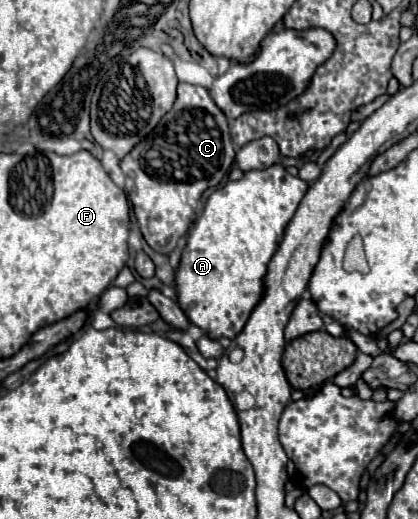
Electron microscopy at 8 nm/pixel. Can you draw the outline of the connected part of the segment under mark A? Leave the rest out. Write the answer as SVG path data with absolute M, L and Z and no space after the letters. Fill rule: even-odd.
M277 163L265 171L247 171L239 181L229 181L225 187L209 195L205 209L195 219L193 231L189 233L175 275L179 307L185 311L187 319L191 319L193 325L207 333L207 337L233 339L237 337L237 333L241 333L253 307L263 295L263 277L267 271L267 263L281 243L283 233L307 189L309 185L303 179L289 175L283 165Z

